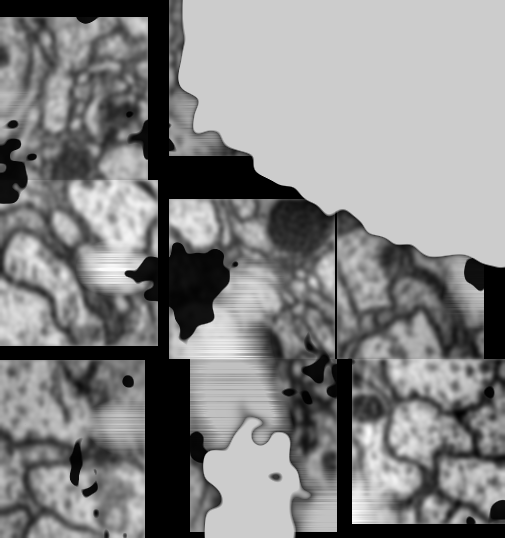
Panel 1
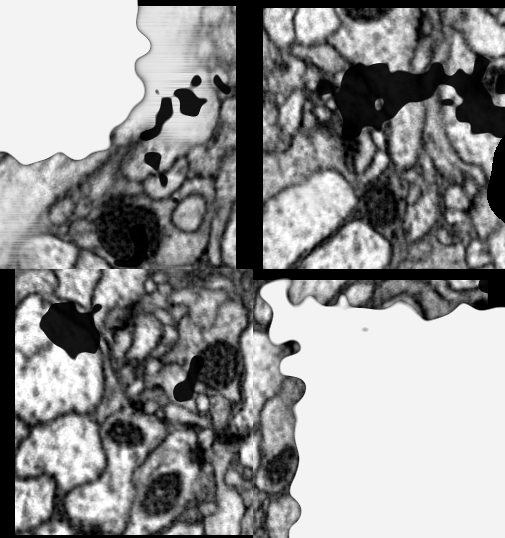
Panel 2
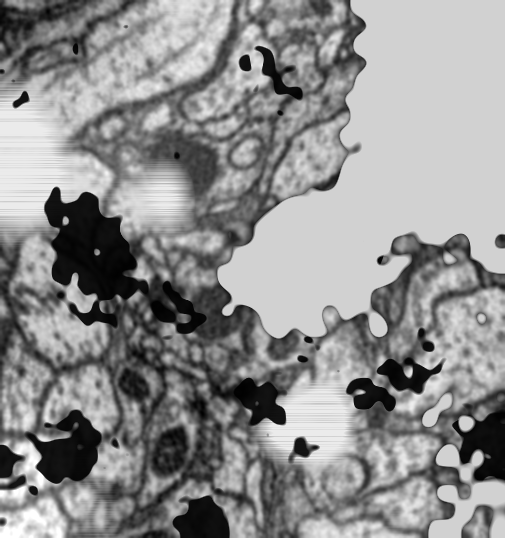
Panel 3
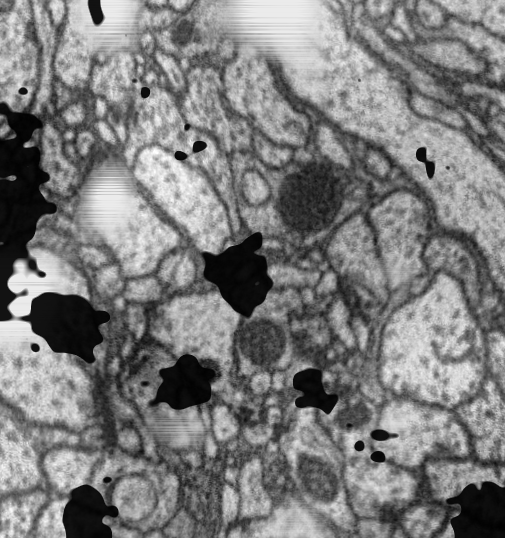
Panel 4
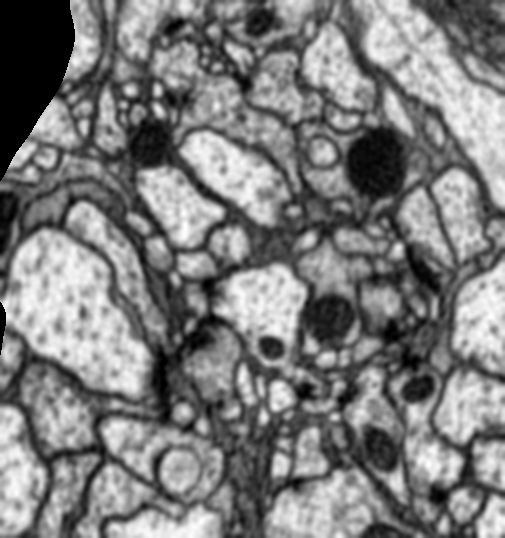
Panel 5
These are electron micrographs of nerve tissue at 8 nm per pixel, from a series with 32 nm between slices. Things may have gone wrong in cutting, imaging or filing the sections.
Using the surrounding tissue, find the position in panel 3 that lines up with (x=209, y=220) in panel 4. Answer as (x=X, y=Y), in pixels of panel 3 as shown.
(x=293, y=176)

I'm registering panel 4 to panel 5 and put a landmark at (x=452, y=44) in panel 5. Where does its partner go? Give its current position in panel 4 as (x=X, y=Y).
(x=396, y=85)

